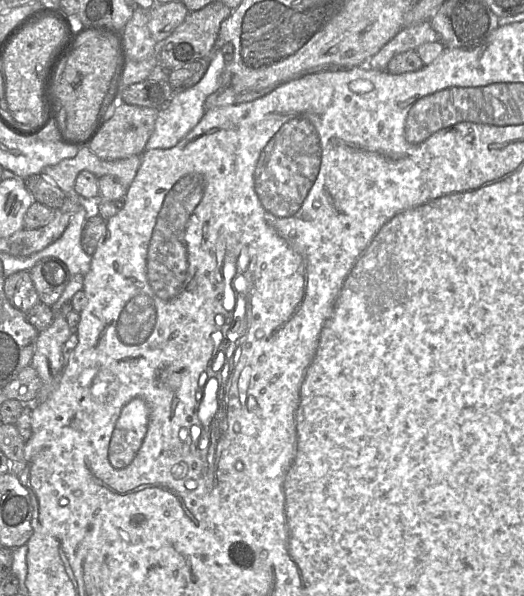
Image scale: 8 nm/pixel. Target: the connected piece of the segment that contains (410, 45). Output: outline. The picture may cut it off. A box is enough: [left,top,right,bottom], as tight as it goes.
[366,22,440,70]

